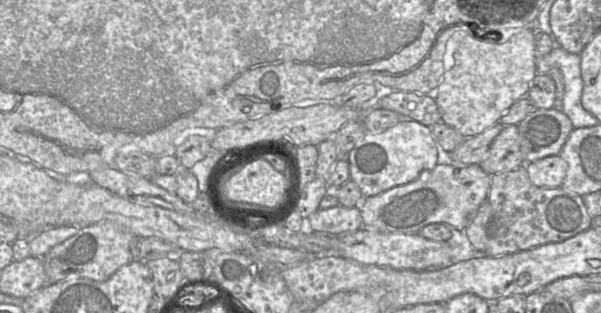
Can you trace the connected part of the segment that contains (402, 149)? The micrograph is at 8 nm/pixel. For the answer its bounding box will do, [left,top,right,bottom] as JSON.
[346,118,439,197]

